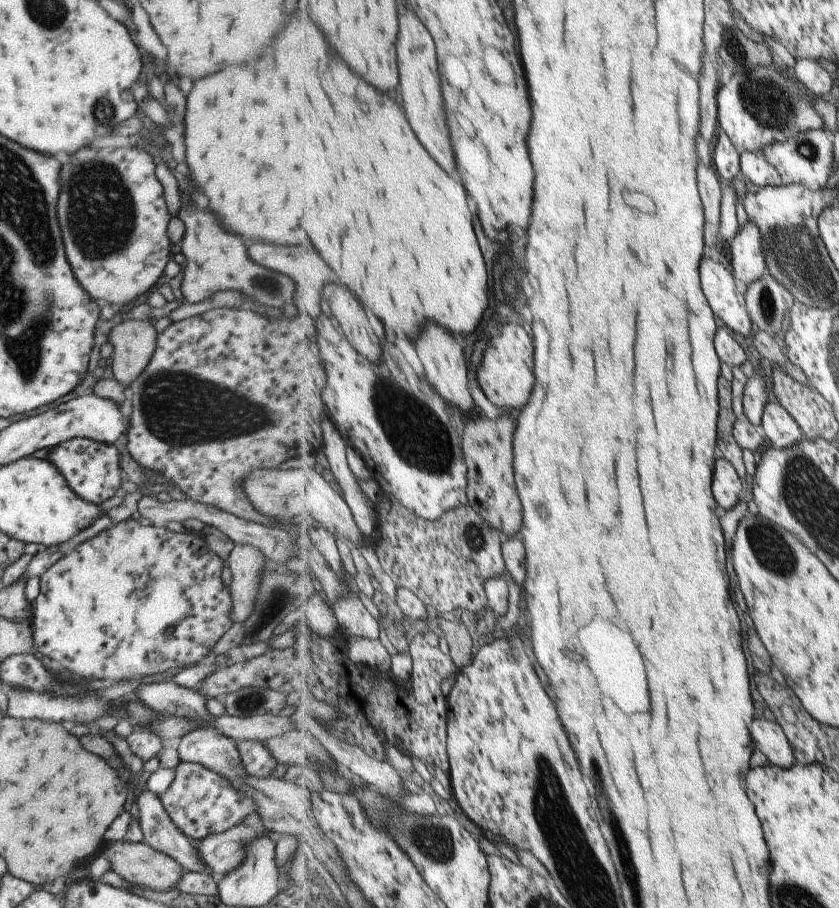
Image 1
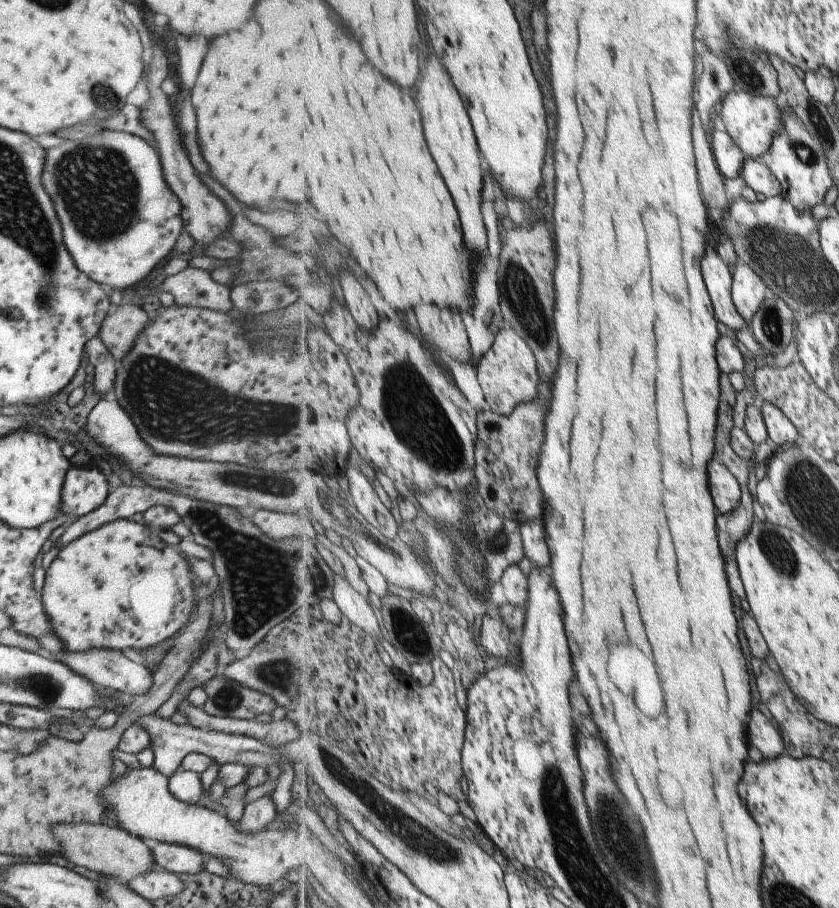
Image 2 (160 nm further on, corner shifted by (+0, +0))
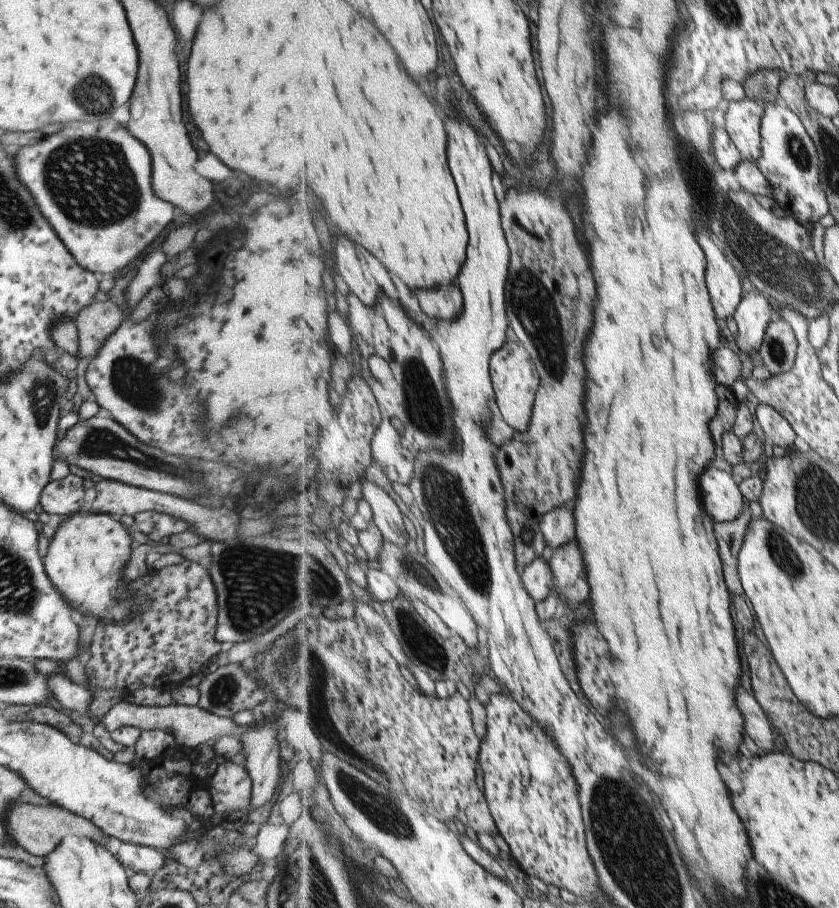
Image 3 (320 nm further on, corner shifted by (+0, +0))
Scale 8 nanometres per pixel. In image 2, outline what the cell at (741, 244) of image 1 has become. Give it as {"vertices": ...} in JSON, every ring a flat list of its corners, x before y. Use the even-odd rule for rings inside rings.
{"vertices":[[742,259,735,263,735,286,732,286,735,306,751,328,755,315,765,302,768,284]]}

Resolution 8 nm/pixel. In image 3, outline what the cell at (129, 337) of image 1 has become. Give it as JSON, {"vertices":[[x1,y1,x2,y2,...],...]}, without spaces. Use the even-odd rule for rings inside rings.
{"vertices":[[95,300,85,306,73,323,77,328,77,338,73,343,77,346,77,352,73,353,76,359,93,358,101,342,109,340,111,332,119,328,125,316,125,312,109,300]]}

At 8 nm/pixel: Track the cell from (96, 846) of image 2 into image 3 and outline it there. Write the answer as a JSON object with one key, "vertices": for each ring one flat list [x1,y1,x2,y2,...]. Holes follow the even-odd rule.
{"vertices":[[17,802,15,806,11,806,11,810,5,814,5,830,23,850,27,850,33,856,45,856,49,850,53,850,59,844,63,834,77,834,81,838,89,838,104,847,110,838,107,834,103,834,97,826,93,826,91,822,75,816,63,808,33,806,33,804,23,804,23,802]]}

